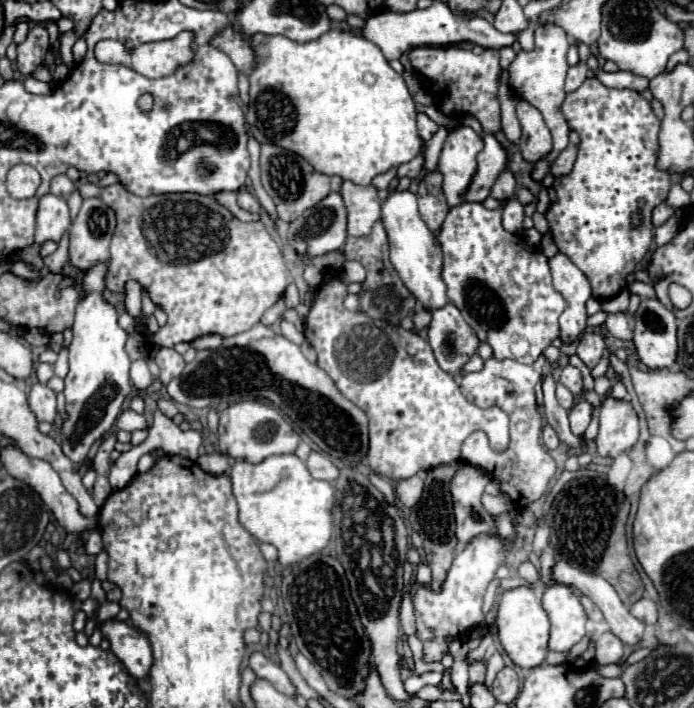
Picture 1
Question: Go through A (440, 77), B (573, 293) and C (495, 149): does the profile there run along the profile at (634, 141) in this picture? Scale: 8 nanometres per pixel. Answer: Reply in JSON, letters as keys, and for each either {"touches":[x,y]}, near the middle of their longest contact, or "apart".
{"A":"apart","B":{"touches":[579,269]},"C":"apart"}

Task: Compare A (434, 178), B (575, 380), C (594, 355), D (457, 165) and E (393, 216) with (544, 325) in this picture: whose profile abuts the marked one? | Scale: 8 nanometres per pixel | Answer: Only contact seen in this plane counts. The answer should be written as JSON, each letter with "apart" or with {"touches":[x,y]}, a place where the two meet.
{"A":{"touches":[443,221]},"B":"apart","C":"apart","D":{"touches":[457,205]},"E":{"touches":[441,267]}}

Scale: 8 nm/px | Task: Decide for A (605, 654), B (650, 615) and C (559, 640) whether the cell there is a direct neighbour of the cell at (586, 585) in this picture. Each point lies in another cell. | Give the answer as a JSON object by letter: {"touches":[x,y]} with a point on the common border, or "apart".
{"A":{"touches":[617,636]},"B":{"touches":[635,616]},"C":{"touches":[563,583]}}

